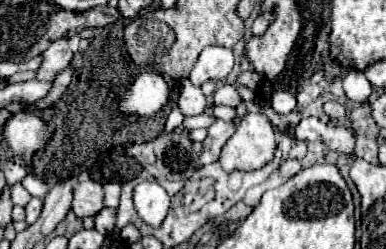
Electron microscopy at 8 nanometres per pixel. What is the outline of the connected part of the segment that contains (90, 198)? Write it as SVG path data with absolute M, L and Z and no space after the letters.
M82 178L78 180L78 184L74 186L74 200L72 200L72 212L78 218L86 218L86 216L96 216L102 210L102 186L90 178Z

